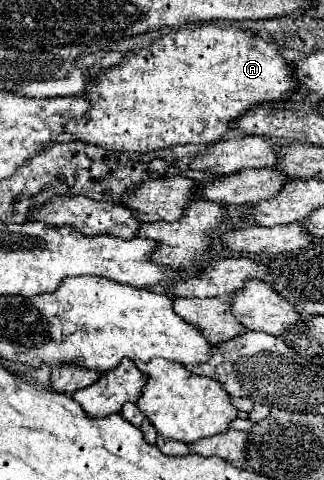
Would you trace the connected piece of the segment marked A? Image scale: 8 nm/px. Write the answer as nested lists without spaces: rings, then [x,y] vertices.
[[[186,27],[152,41],[150,47],[128,51],[126,61],[100,71],[96,81],[86,85],[82,93],[82,97],[90,101],[88,111],[80,119],[70,119],[64,131],[72,135],[72,139],[112,151],[148,153],[186,143],[208,145],[226,135],[230,121],[240,117],[248,107],[284,99],[284,95],[290,95],[294,89],[296,79],[292,77],[292,67],[280,57],[280,47],[274,41],[264,41],[254,33],[232,27]]]

